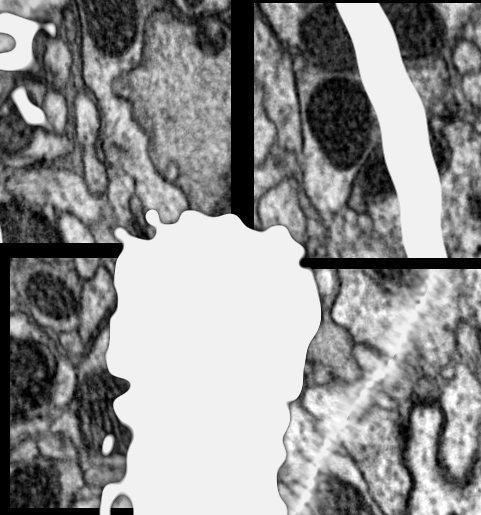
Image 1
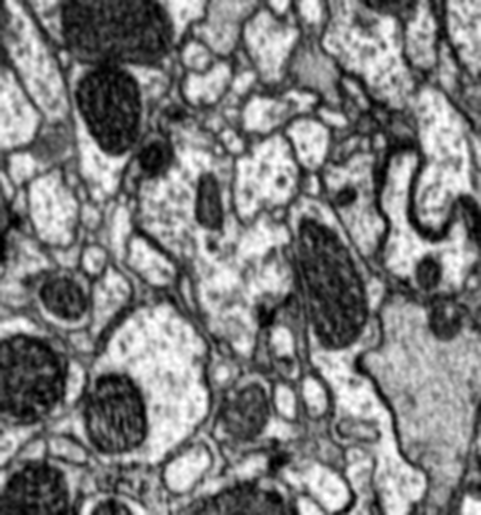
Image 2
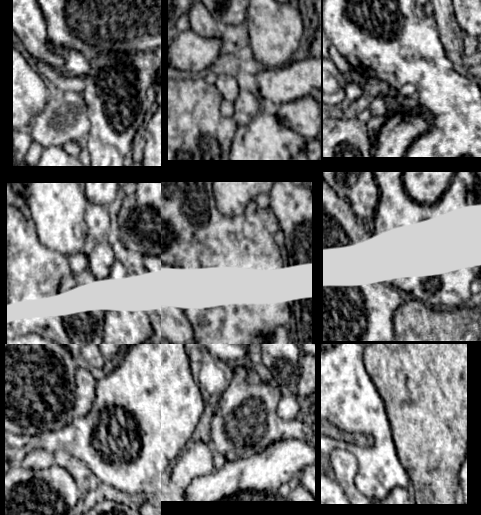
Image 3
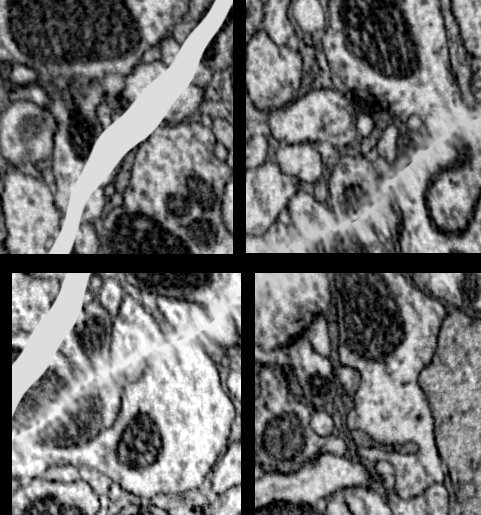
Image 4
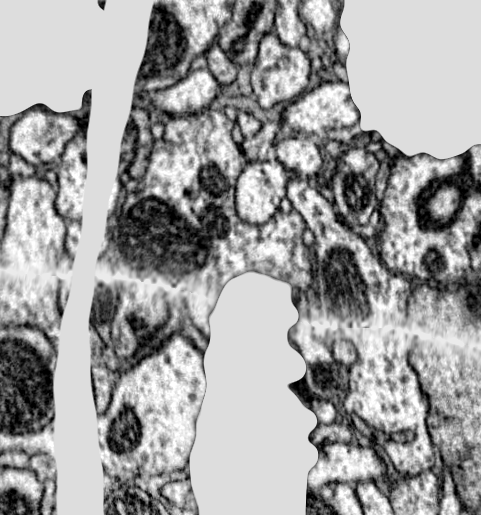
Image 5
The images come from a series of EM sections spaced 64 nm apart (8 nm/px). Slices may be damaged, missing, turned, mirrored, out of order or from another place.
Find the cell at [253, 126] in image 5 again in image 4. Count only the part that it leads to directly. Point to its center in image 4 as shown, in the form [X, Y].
[222, 130]

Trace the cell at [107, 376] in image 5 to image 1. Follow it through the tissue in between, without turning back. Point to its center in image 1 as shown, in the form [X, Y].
[64, 385]

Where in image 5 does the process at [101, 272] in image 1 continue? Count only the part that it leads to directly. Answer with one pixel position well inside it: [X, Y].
[139, 314]

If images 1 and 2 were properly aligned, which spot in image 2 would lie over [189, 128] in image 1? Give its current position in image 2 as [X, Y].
[428, 410]

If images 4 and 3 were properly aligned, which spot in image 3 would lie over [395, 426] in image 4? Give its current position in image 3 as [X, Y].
[351, 414]

